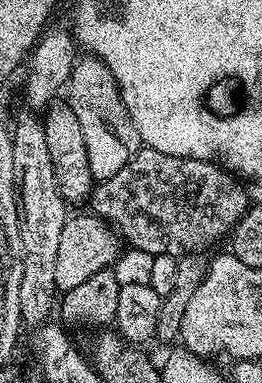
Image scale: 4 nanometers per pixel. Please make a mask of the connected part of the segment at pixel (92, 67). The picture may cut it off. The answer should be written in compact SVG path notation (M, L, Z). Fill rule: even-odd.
M90 54L76 59L65 89L65 99L69 106L73 106L73 114L77 114L81 121L81 134L85 134L85 154L89 156L89 170L95 175L96 181L113 178L113 174L117 174L125 162L138 154L141 141L109 66Z

